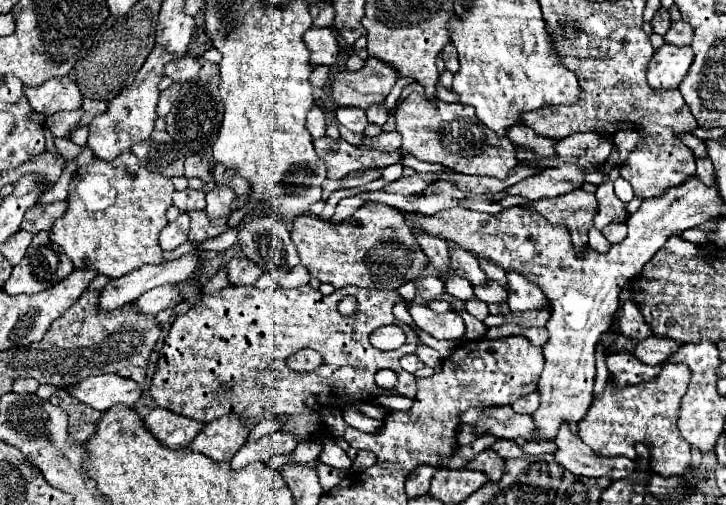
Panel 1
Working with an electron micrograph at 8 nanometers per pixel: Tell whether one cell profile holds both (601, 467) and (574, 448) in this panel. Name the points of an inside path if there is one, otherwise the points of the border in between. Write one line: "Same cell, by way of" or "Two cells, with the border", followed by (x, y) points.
Same cell, by way of (586, 459)

